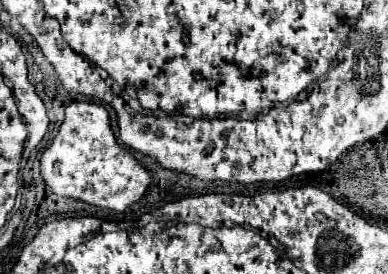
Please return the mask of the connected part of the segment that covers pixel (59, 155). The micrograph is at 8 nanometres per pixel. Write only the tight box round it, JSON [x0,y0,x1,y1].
[40,102,152,212]

